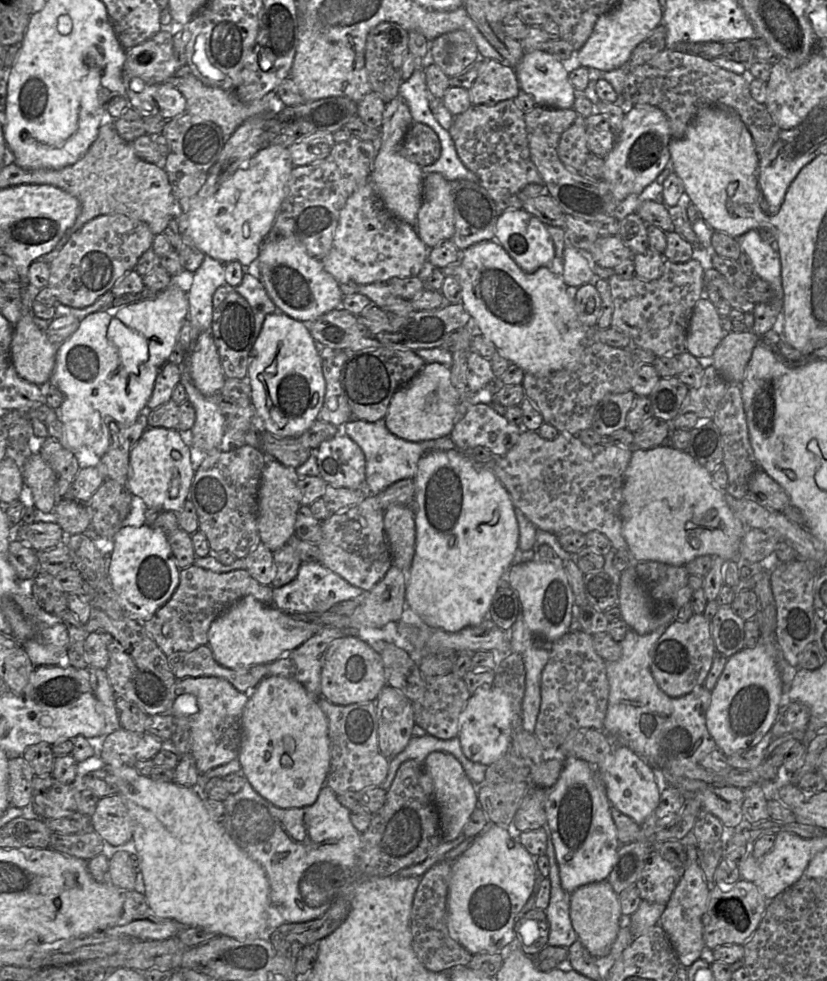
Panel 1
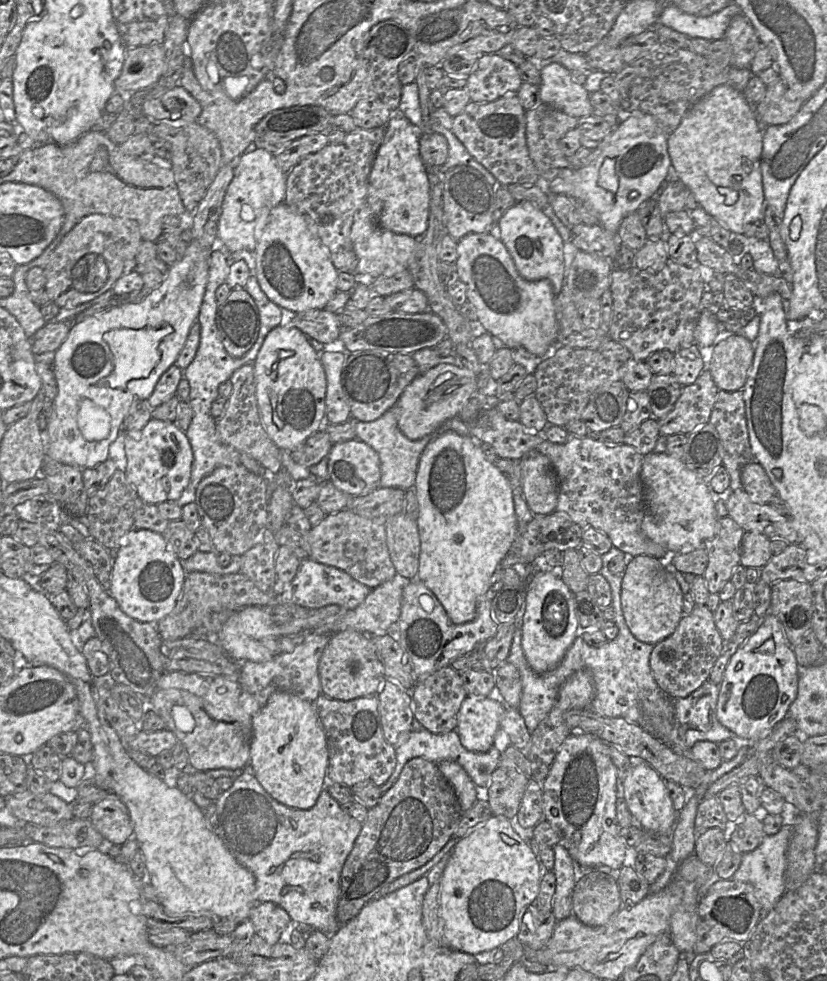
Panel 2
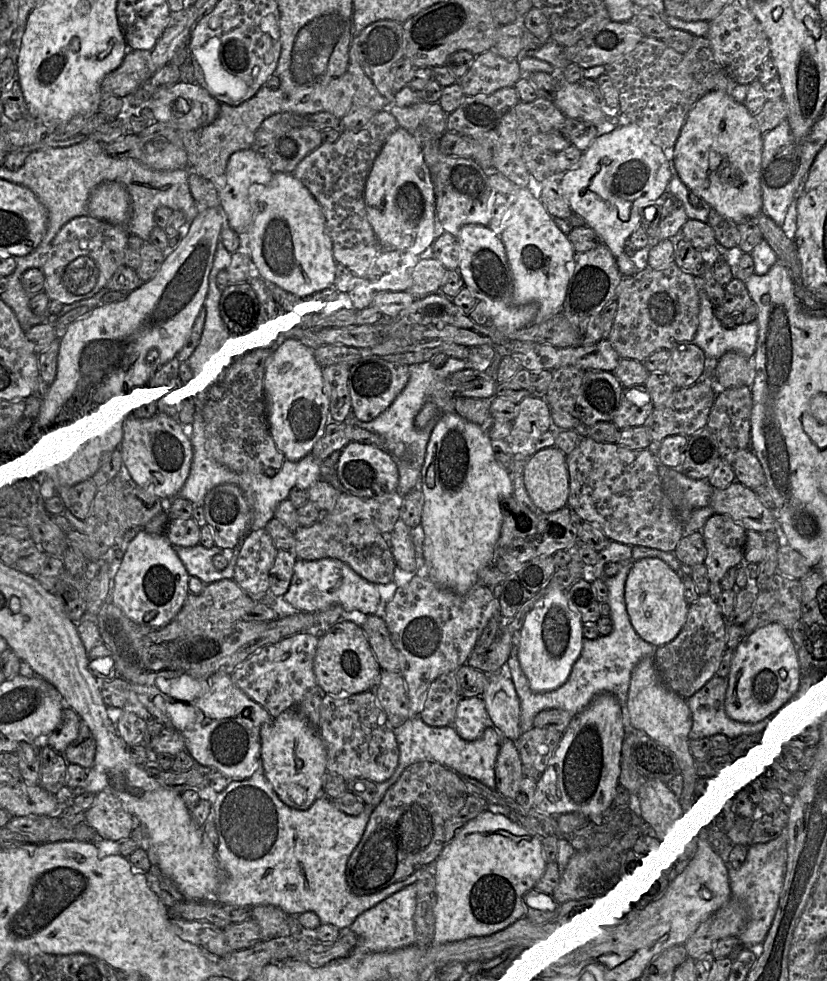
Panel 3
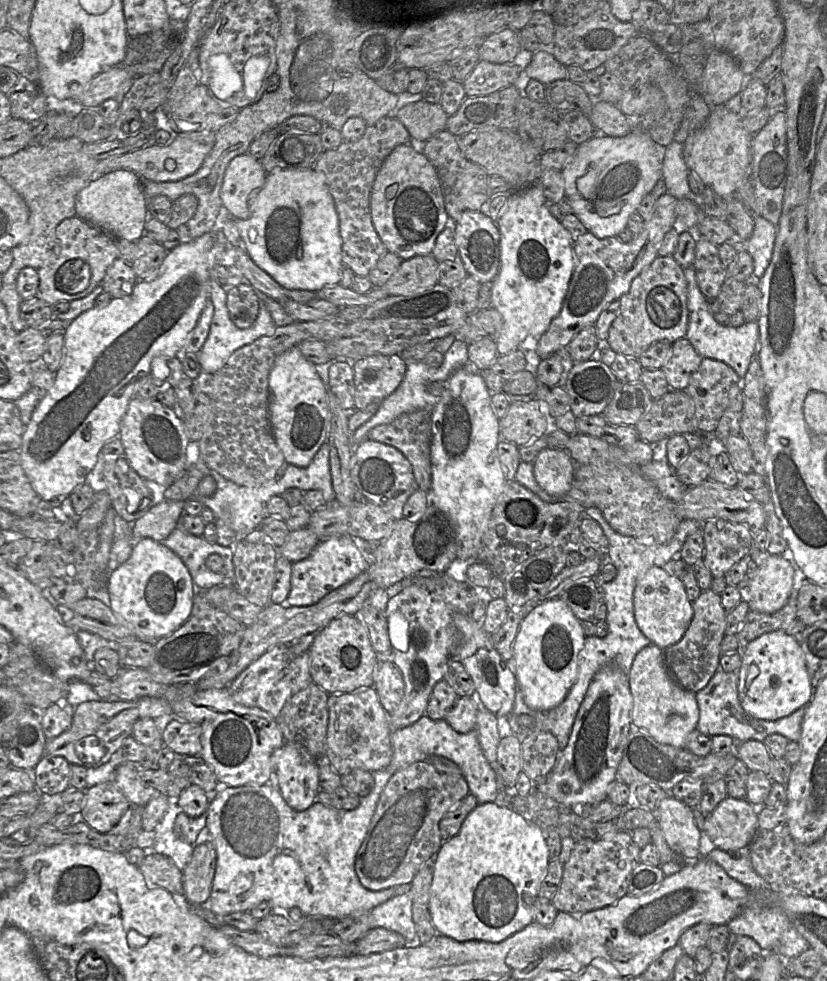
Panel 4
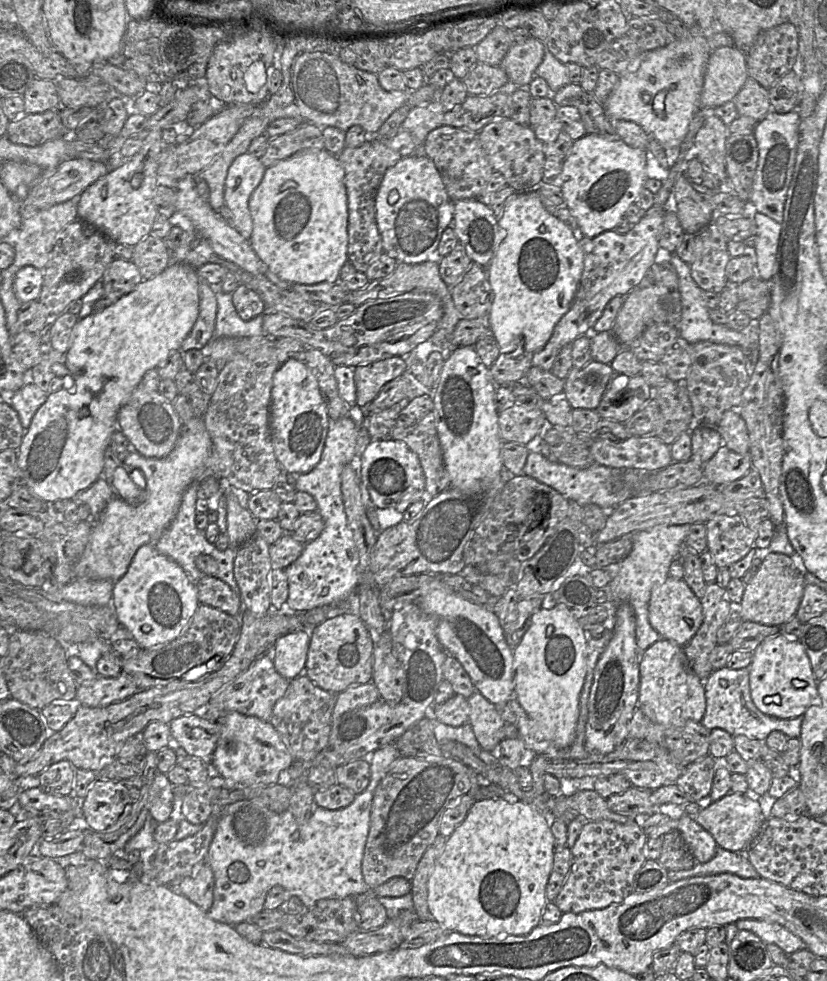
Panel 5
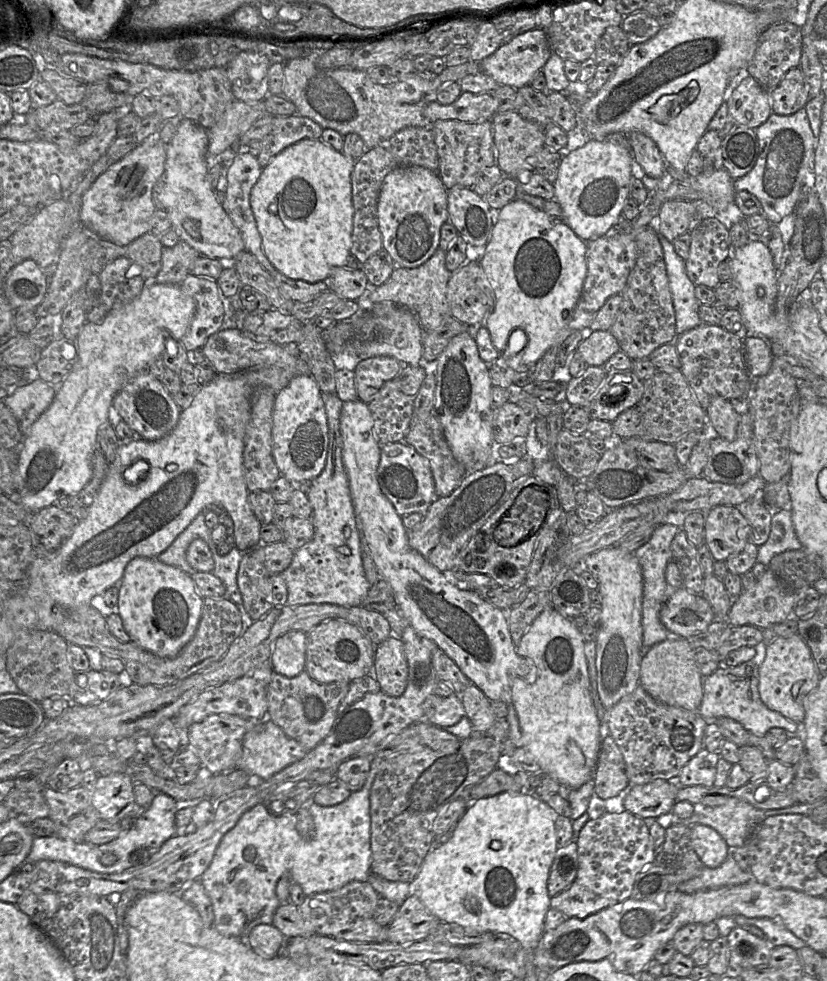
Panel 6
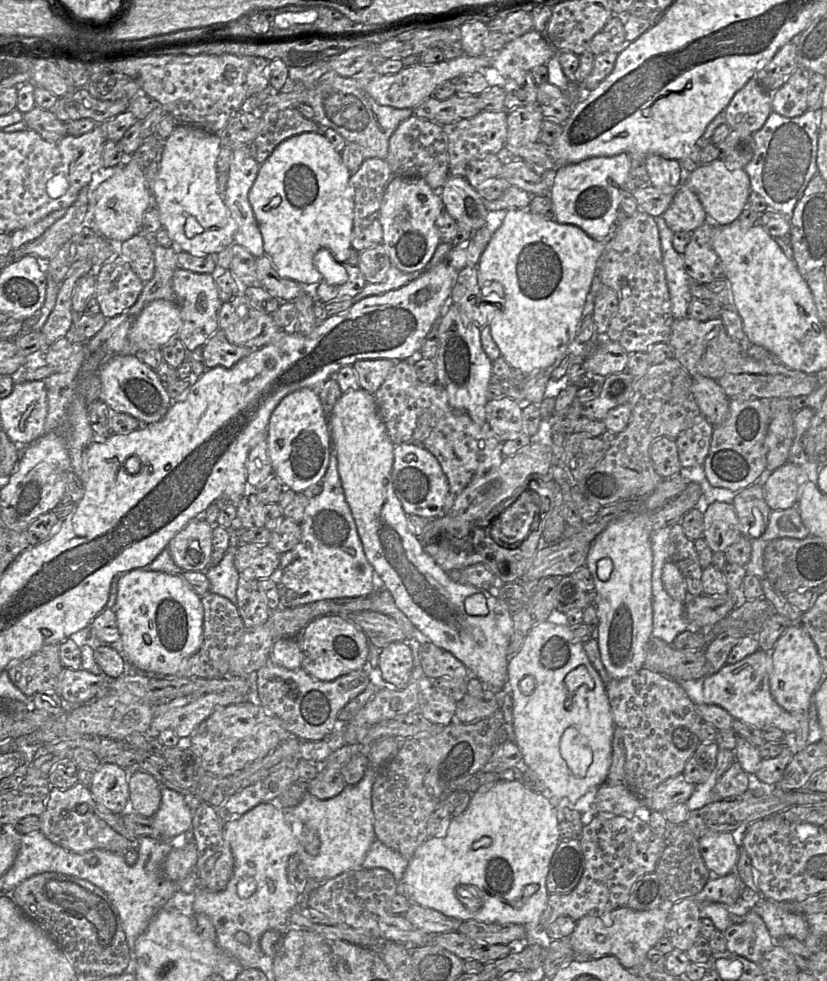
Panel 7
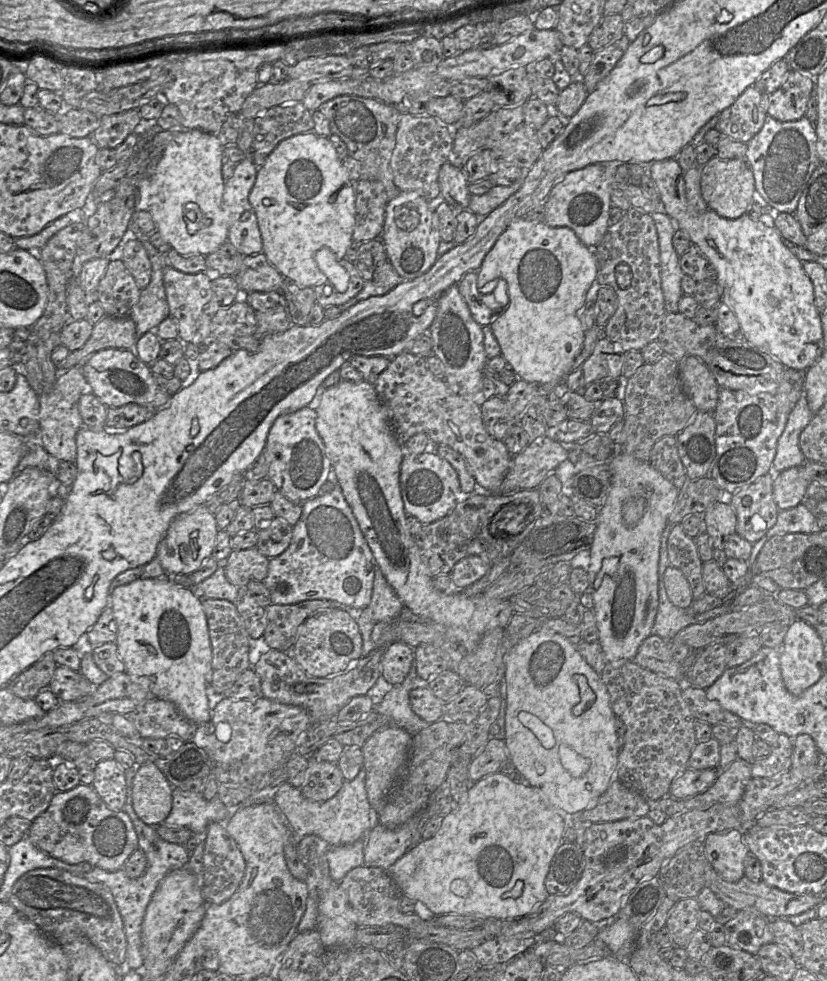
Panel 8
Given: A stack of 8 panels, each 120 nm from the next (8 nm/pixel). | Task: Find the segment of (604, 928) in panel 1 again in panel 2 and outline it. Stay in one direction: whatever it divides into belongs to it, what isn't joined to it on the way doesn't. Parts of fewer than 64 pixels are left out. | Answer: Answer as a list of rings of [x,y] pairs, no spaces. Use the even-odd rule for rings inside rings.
[[[608,867],[580,868],[572,895],[572,914],[584,925],[606,924],[622,907],[616,874]]]

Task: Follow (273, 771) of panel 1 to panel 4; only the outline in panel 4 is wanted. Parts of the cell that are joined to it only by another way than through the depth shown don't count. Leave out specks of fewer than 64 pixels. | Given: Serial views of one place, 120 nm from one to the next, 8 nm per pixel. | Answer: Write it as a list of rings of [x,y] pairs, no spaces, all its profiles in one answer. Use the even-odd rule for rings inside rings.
[[[285,742],[272,753],[274,783],[293,810],[304,811],[316,802],[319,761],[297,742]]]

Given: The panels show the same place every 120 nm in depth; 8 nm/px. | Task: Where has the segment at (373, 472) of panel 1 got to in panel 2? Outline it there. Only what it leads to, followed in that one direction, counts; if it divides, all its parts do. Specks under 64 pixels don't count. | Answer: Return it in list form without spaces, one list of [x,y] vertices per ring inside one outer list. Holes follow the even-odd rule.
[[[395,404],[378,419],[371,422],[362,422],[353,417],[349,421],[354,425],[356,439],[372,447],[380,460],[379,487],[396,487],[405,491],[413,489],[420,455],[426,445],[448,431],[456,432],[461,436],[471,436],[469,428],[458,416],[444,421],[433,432],[418,440],[410,440],[399,430],[397,421],[399,409]]]

